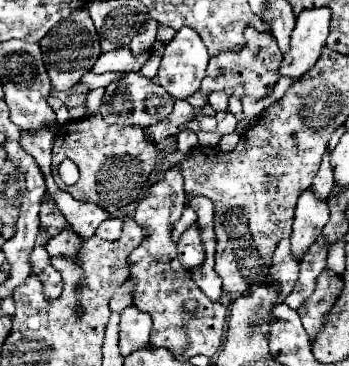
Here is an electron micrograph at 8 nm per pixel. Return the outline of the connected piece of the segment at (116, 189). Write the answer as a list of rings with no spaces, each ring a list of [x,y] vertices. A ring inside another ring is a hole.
[[[93,114],[83,120],[71,120],[55,132],[53,144],[53,176],[61,190],[69,192],[73,198],[81,202],[93,202],[107,212],[117,212],[123,206],[137,202],[143,190],[149,184],[149,176],[157,164],[157,146],[145,136],[141,126],[121,128],[117,124],[109,126],[103,122],[99,114]],[[69,158],[79,166],[81,178],[77,184],[67,186],[57,176],[59,164]]]

